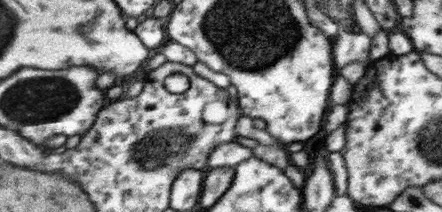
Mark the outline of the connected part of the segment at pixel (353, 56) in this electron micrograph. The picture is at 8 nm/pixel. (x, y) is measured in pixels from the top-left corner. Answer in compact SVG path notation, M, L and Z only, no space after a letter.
M332 20L337 25L334 37L333 58L338 68L350 62L368 62L370 50L370 37L364 33L349 33L342 24Z

